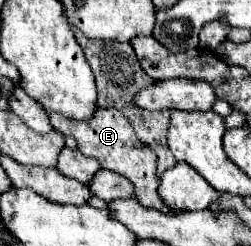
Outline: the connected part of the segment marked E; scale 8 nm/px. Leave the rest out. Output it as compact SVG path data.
M98 109L98 113L88 123L68 119L68 117L60 115L60 113L50 113L50 121L52 121L52 125L54 125L56 131L72 135L78 141L78 149L82 151L82 155L94 157L94 159L102 161L104 169L114 171L114 173L126 177L134 185L134 195L136 195L136 199L144 207L154 207L154 209L164 211L168 215L186 213L186 211L174 211L174 209L166 207L166 203L160 201L160 195L158 195L158 177L156 177L158 157L154 155L154 151L150 151L150 147L146 147L134 135L134 129L130 127L128 119L120 111L116 111L116 109Z

